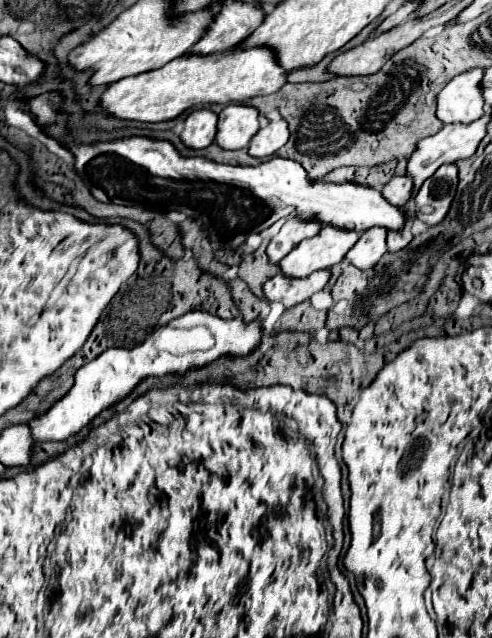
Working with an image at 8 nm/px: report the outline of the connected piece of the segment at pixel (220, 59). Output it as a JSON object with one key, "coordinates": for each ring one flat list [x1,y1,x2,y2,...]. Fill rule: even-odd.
{"coordinates":[[270,46,232,48,222,54,184,54,162,68,122,78,108,86,102,94,102,108,118,118,140,122,172,120,188,108,204,104,242,102,246,98,278,92,288,82,288,70,278,66,276,54]]}

